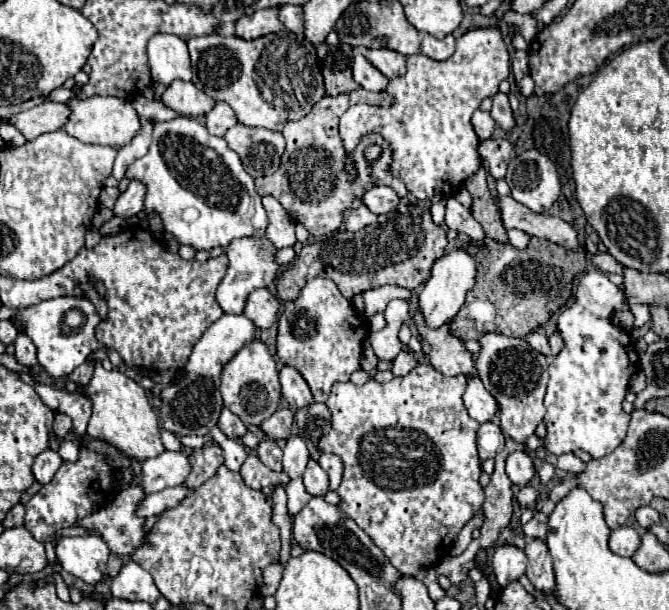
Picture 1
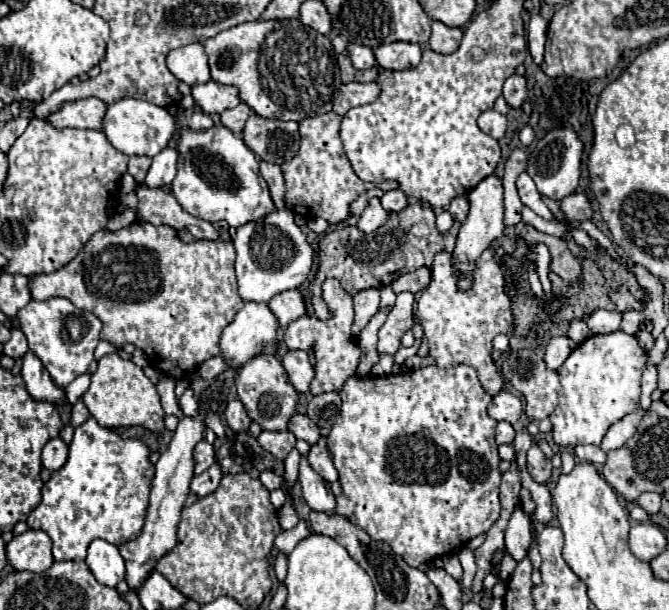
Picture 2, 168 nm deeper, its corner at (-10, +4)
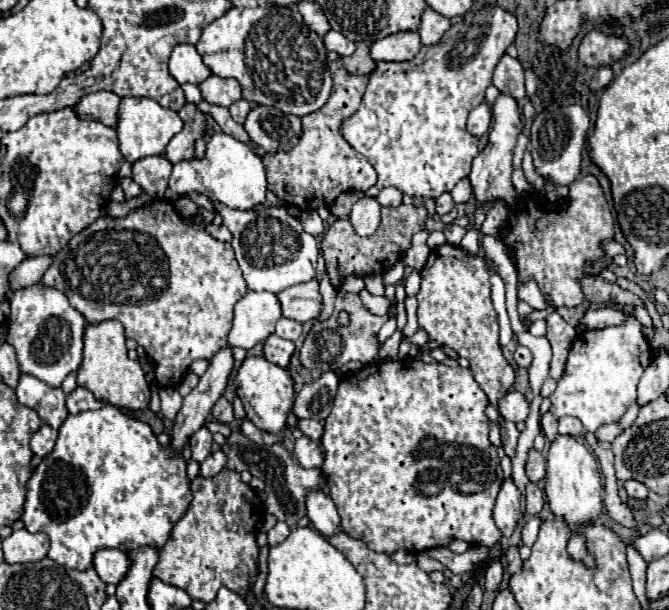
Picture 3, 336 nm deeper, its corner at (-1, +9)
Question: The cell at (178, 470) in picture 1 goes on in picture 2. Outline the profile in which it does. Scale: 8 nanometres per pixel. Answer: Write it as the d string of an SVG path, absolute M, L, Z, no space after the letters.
M206 440L198 442L194 448L194 474L202 474L214 464L214 448Z

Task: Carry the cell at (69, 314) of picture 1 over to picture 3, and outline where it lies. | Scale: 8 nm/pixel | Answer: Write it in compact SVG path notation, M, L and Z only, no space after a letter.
M41 283L17 289L9 301L9 307L7 343L15 347L21 373L33 375L49 387L61 387L63 379L81 365L85 331L83 315L69 305L67 297L59 289L43 287Z

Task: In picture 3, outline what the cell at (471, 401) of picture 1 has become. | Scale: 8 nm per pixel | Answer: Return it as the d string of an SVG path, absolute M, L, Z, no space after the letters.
M511 389L503 399L501 403L497 405L499 407L499 413L507 419L507 421L513 421L513 423L519 423L519 421L525 421L529 417L529 403L525 399L523 393Z

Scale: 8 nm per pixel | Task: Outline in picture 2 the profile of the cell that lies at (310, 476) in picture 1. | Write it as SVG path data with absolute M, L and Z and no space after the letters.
M324 440L316 442L316 444L310 448L310 466L312 466L326 482L330 482L330 484L338 480L338 470L336 470L334 464L332 464L332 456L330 456L330 452L326 450Z

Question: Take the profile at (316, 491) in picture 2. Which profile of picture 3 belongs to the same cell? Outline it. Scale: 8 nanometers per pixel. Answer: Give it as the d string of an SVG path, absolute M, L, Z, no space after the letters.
M311 491L307 495L307 517L323 537L341 533L341 525L339 525L341 519L337 507L323 491Z

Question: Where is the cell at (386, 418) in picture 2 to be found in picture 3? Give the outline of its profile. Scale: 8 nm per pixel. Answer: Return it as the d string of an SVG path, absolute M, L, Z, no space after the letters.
M421 359L377 361L371 365L365 365L357 375L341 379L333 409L331 409L329 417L325 419L325 435L321 439L321 447L323 447L323 455L325 455L321 471L327 477L329 495L341 515L341 529L349 537L365 541L365 545L371 551L387 553L387 555L391 555L399 549L415 553L415 551L425 551L425 549L439 547L439 545L447 547L453 539L461 539L469 545L487 545L487 547L493 547L495 543L499 543L501 531L497 529L497 525L493 521L493 505L495 505L497 493L503 485L503 471L499 465L497 449L493 447L493 443L487 437L487 431L489 431L489 427L487 427L489 419L485 415L487 403L489 403L487 395L481 391L481 387L477 385L477 381L473 379L469 369L449 367L443 363L423 363Z

